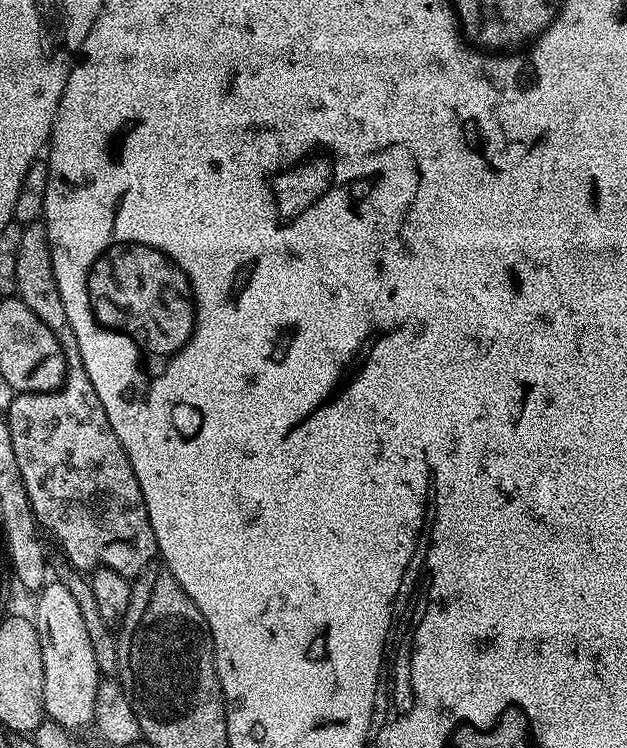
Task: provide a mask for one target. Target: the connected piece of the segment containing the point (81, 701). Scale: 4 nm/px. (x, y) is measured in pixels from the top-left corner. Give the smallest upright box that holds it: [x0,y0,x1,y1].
[34,582,102,730]

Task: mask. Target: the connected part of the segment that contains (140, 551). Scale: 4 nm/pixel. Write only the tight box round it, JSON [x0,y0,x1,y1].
[6,218,158,578]

